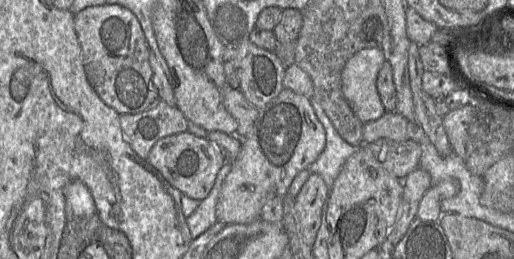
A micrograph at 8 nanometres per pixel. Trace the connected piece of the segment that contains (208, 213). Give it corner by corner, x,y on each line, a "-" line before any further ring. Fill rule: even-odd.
224,163
219,170
214,185
208,196
200,201
197,209
186,218
191,238
196,239
213,224
217,222
216,205
221,191
222,183
231,171
231,163

